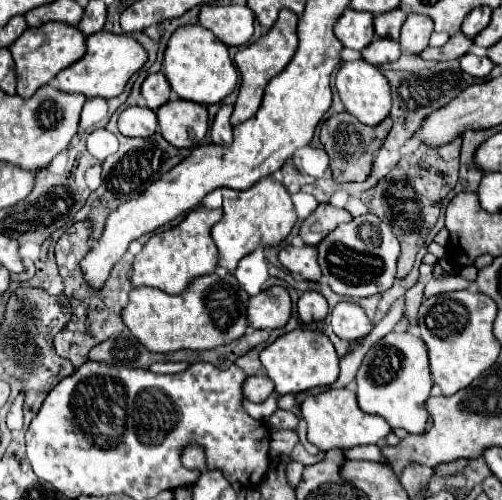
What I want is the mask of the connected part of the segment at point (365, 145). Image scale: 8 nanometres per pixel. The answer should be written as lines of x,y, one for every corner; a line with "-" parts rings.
339,113
339,115
329,117
321,125
321,145
323,145
325,153
329,155
329,167
333,171
333,181
335,183
365,181
371,175
373,157
379,151
385,137
389,135
389,131
391,131
391,119
389,117
387,117
387,121
383,121
383,125
377,125
377,127
361,125
349,113

